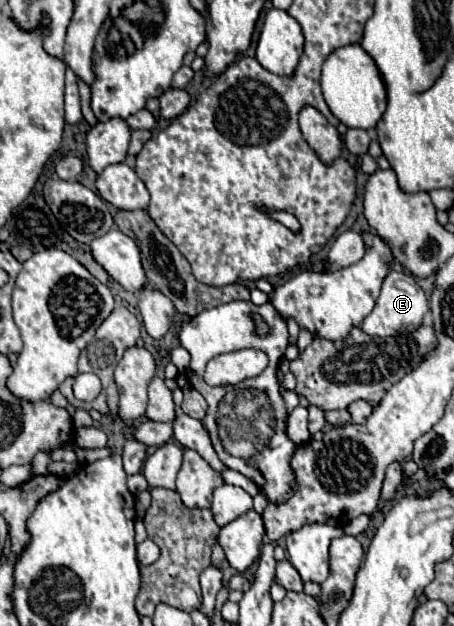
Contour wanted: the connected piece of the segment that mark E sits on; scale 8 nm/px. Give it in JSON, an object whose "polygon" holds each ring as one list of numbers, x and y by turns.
{"polygon":[[390,270,382,282,382,290,380,290,380,296,374,304,374,310,362,320,360,328,366,334,376,336,376,338,386,338,386,336,394,336,394,334,408,334,408,332,414,332,422,324,426,314,428,314,428,298,422,292,422,288,416,284,416,280,406,272]]}

